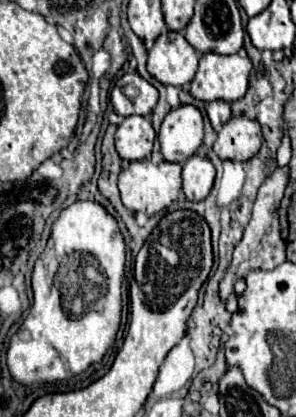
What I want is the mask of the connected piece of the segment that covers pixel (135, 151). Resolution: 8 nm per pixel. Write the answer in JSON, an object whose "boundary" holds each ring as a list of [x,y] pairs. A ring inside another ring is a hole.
{"boundary":[[[132,115],[124,119],[116,131],[116,151],[128,163],[148,159],[152,153],[154,137],[156,133],[152,123],[146,117]]]}

